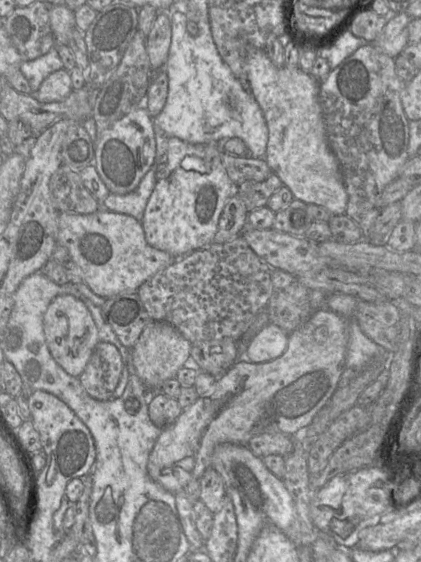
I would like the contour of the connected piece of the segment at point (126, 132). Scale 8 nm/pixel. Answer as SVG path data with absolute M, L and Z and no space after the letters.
M137 107L115 121L97 137L94 165L110 193L124 195L134 191L155 161L156 142L153 118L144 107Z

